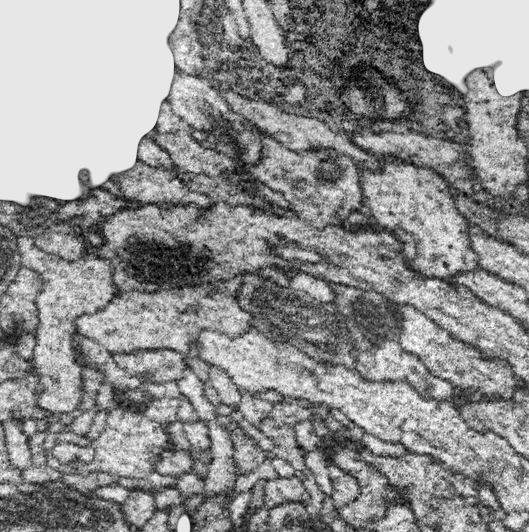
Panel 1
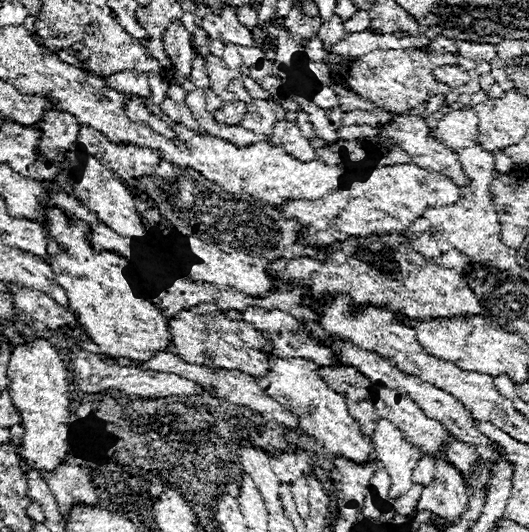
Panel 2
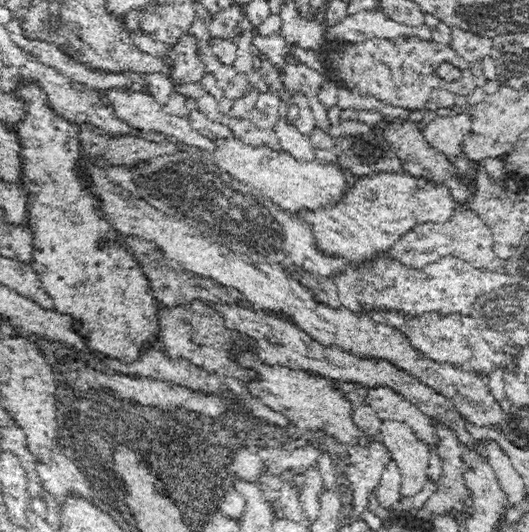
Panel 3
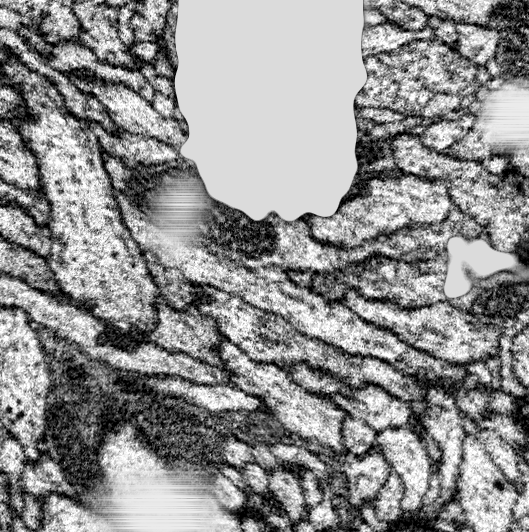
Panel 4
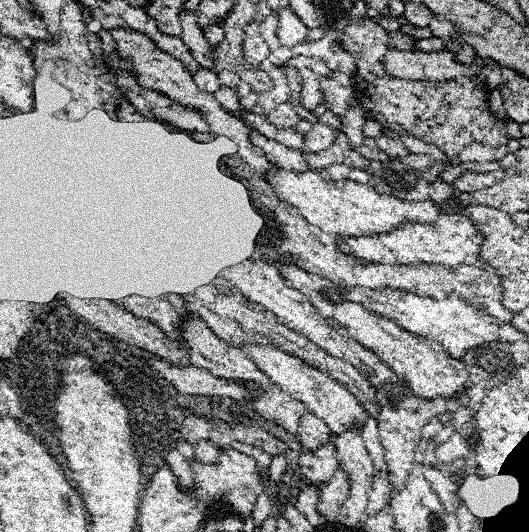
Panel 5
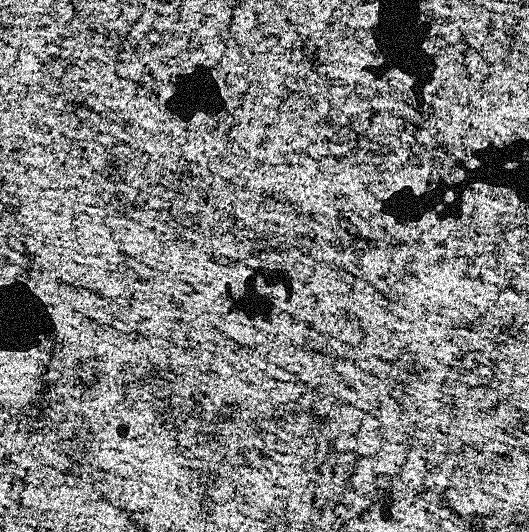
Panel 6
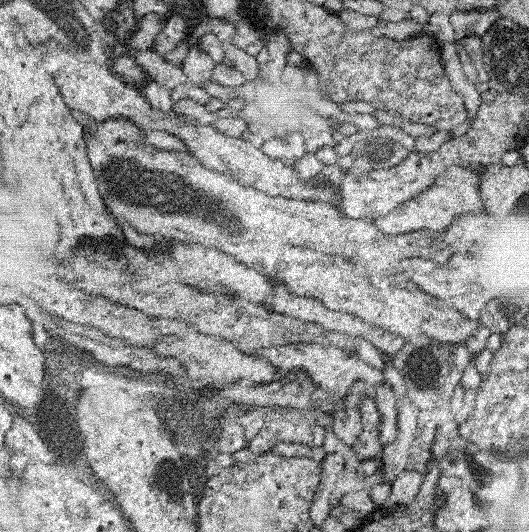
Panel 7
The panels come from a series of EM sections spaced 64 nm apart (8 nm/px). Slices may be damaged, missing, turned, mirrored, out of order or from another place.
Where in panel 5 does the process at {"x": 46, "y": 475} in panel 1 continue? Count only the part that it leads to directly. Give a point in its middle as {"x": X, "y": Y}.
{"x": 520, "y": 93}

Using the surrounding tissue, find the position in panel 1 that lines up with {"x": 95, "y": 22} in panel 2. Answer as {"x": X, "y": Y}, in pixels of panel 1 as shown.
{"x": 429, "y": 509}

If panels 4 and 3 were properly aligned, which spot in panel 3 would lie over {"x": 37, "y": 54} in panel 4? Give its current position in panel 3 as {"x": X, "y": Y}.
{"x": 26, "y": 50}

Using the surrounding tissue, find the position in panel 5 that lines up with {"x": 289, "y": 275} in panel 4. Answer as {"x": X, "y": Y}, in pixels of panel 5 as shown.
{"x": 293, "y": 276}

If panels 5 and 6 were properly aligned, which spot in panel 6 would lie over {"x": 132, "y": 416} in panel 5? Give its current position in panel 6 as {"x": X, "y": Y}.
{"x": 179, "y": 443}

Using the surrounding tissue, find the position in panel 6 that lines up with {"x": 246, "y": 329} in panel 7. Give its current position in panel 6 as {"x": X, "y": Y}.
{"x": 250, "y": 329}

